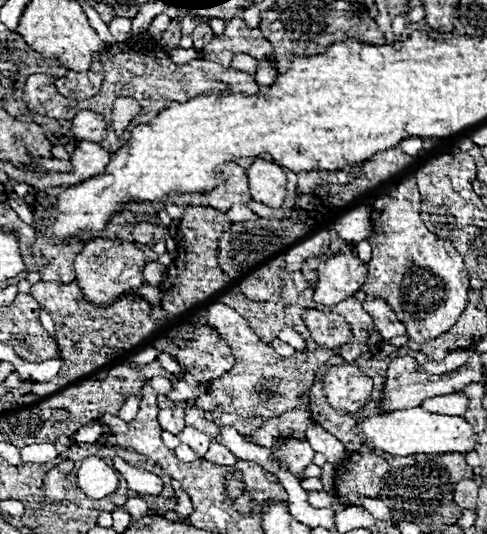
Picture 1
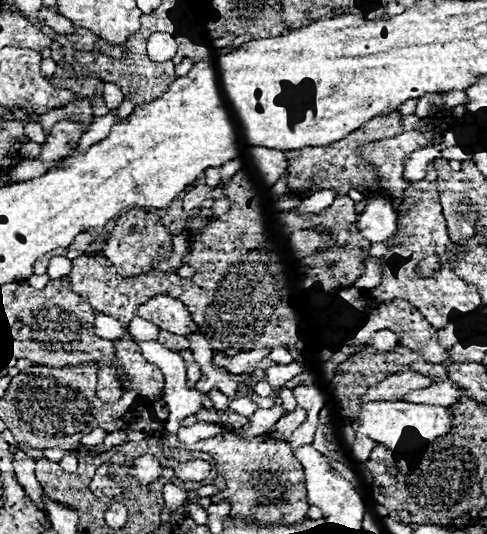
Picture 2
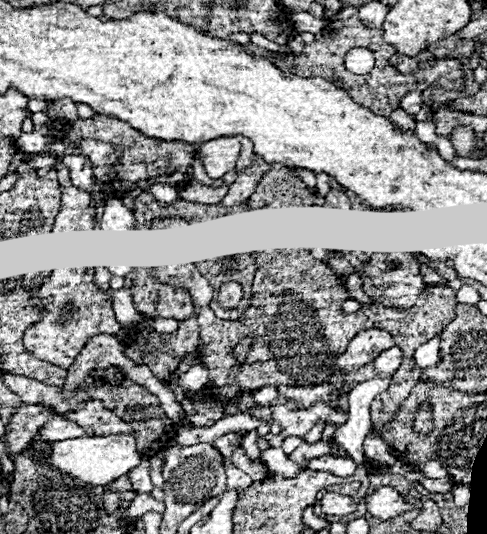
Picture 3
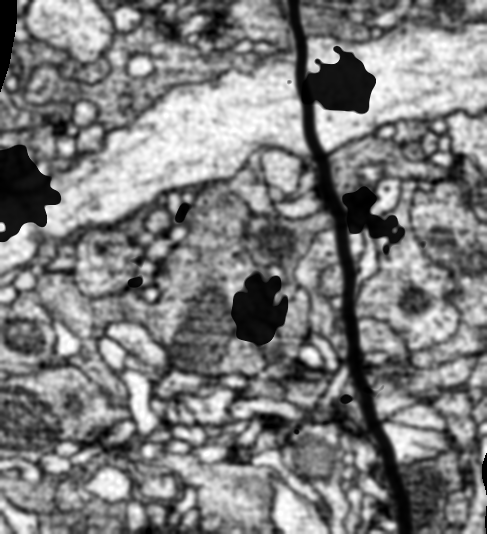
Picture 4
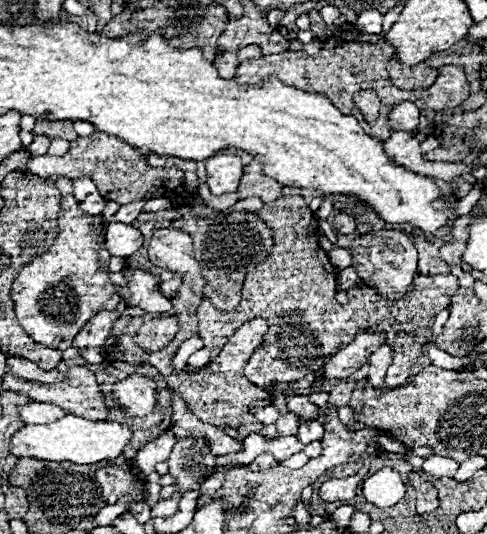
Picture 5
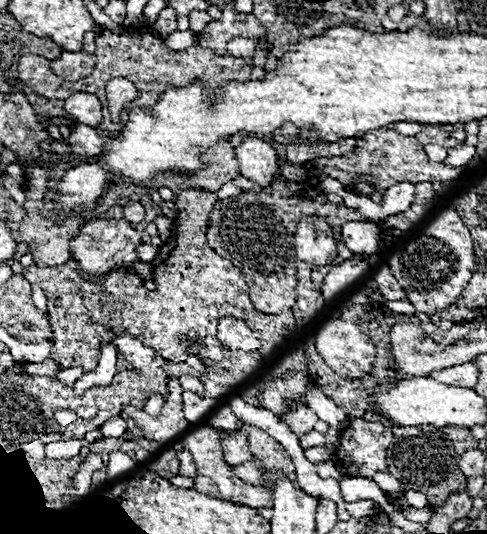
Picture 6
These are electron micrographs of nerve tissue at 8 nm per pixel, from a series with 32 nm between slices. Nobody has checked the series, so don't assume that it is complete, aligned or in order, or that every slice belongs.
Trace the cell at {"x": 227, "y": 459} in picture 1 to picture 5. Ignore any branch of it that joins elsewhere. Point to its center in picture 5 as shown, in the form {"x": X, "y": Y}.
{"x": 263, "y": 462}

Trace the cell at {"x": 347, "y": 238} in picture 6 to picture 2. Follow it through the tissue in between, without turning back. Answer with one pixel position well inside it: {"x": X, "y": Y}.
{"x": 377, "y": 223}

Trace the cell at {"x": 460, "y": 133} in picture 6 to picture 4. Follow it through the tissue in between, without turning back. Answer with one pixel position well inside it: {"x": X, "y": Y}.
{"x": 406, "y": 131}

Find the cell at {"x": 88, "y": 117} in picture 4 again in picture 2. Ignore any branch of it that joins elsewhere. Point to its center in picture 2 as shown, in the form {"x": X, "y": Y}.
{"x": 112, "y": 96}

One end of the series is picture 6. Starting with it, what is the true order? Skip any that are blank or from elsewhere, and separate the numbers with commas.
6, 1, 5, 4, 3, 2

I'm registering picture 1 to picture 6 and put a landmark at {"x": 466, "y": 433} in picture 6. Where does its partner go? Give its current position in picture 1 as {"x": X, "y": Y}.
{"x": 459, "y": 462}

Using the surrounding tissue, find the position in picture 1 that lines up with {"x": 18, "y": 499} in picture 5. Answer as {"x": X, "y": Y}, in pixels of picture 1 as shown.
{"x": 465, "y": 493}

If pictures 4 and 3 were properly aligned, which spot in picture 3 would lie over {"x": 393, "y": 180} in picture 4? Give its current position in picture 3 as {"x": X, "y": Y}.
{"x": 76, "y": 161}

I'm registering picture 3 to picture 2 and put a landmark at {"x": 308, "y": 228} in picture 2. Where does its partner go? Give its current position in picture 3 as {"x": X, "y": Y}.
{"x": 175, "y": 221}

